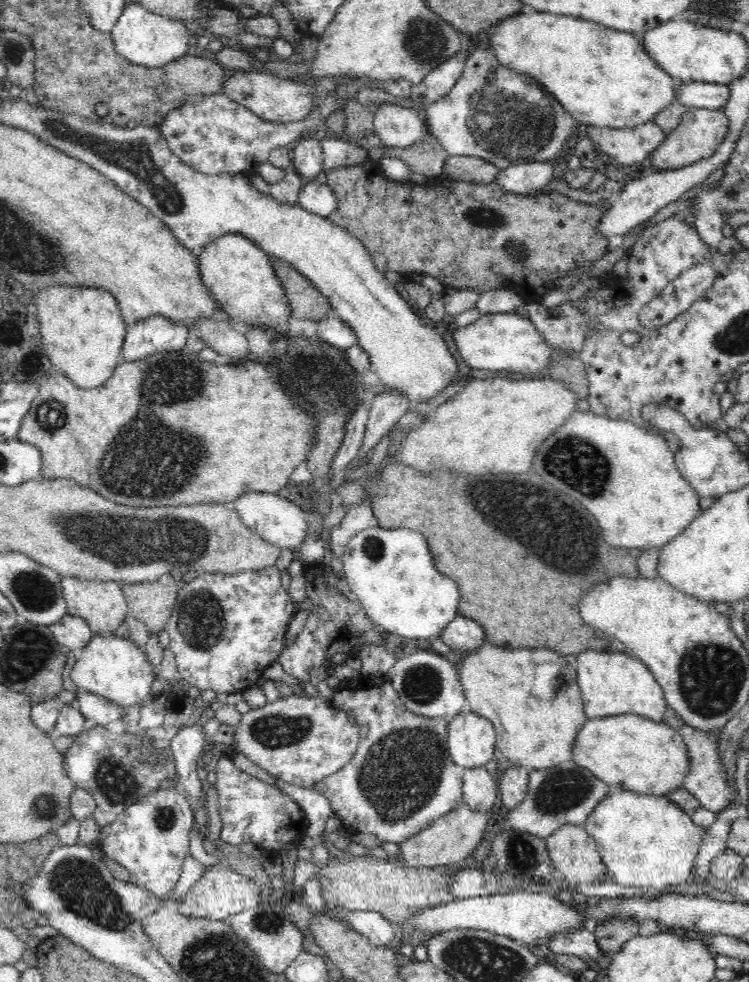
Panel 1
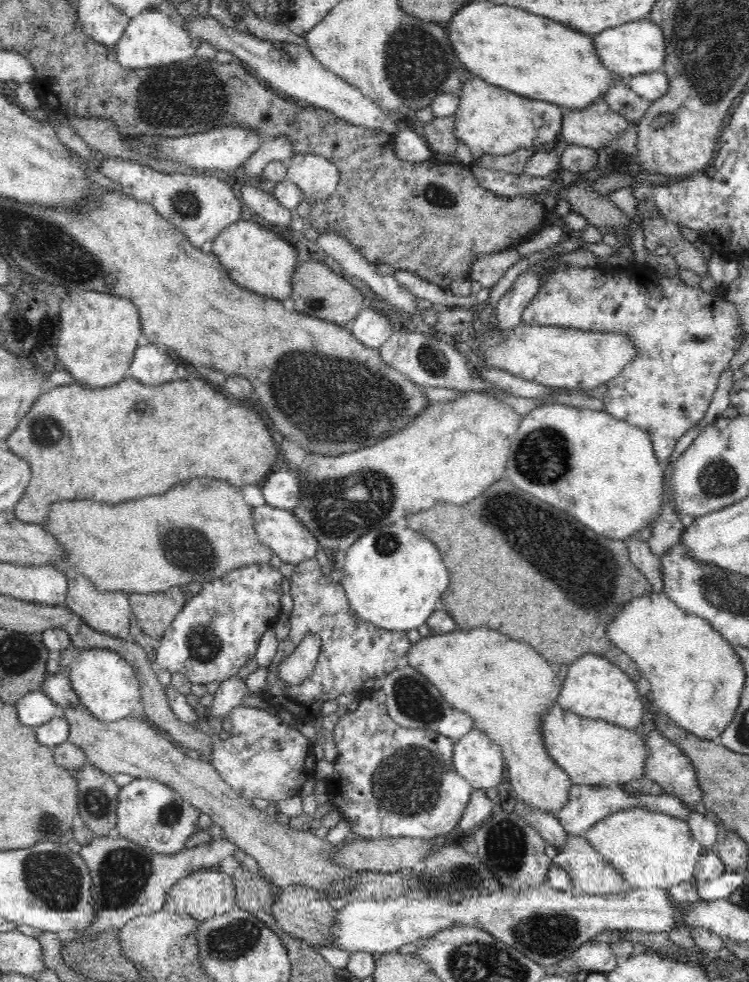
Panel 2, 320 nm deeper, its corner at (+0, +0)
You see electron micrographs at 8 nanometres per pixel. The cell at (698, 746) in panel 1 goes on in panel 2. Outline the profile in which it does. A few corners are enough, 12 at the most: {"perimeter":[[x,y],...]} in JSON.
{"perimeter":[[654,729],[644,774],[706,814],[690,759]]}

